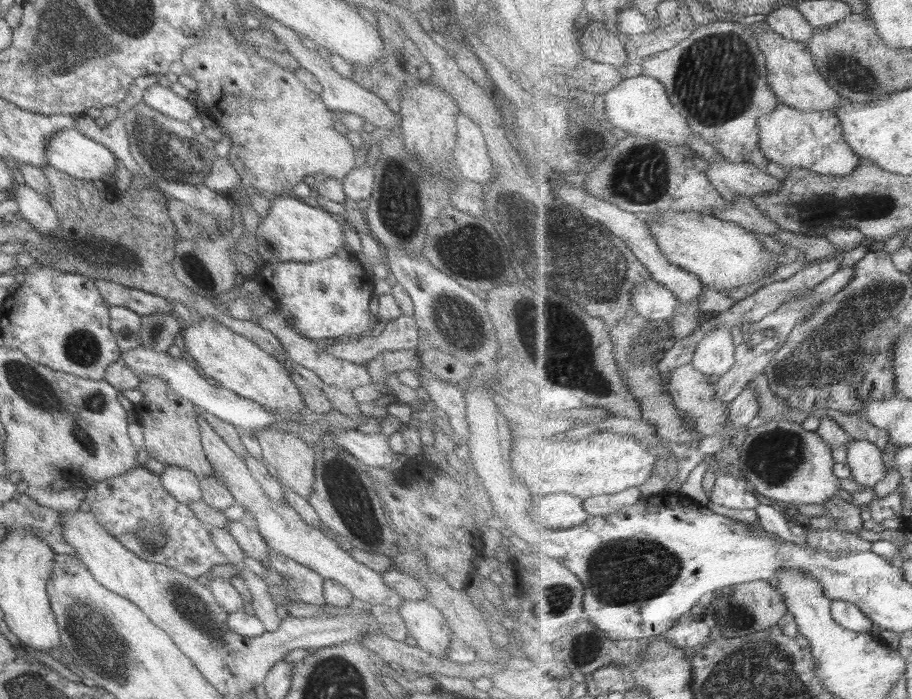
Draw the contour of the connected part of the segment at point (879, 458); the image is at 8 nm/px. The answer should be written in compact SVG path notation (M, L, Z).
M854 440L854 443L849 445L847 465L851 477L866 489L874 490L875 486L888 476L883 449L868 440Z

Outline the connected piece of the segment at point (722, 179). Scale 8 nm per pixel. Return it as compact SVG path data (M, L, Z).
M725 156L723 161L710 162L708 175L716 189L727 200L736 200L740 196L752 198L756 194L778 192L782 180L765 173L753 163L731 162Z

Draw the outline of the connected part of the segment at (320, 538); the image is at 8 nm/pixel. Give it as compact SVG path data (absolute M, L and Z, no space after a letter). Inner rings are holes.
M194 409L195 420L199 429L199 440L210 470L215 472L215 479L233 496L233 502L241 506L246 521L263 538L269 550L281 554L295 563L316 572L324 580L331 580L345 588L347 592L364 604L389 606L397 609L404 601L392 588L383 583L382 575L363 564L356 562L349 553L343 551L333 540L325 537L319 528L307 526L305 522L285 503L271 503L259 484L247 471L245 463L223 443L217 433L211 429L205 419Z

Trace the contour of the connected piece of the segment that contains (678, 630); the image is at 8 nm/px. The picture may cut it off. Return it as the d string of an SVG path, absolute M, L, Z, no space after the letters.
M687 614L685 618L676 624L676 626L662 634L664 638L669 638L679 647L688 648L691 646L703 647L709 643L710 634L713 632L713 625L708 620L695 620L693 614Z

